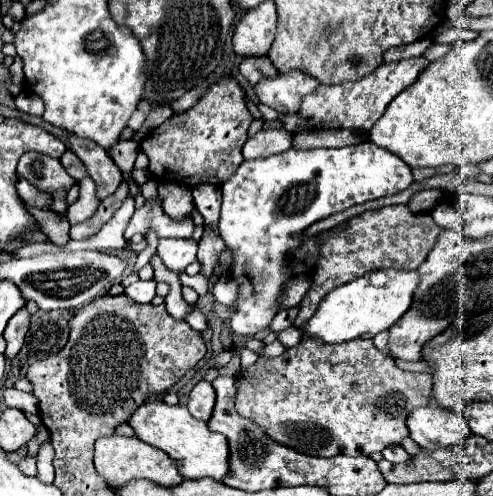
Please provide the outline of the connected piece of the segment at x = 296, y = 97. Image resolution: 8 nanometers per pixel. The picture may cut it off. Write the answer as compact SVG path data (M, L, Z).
M288 72L278 74L276 78L262 80L254 90L262 104L282 112L296 114L300 110L300 102L306 94L318 88L318 80L312 80L308 74Z

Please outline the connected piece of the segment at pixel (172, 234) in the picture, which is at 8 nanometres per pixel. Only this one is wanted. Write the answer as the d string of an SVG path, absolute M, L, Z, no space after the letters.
M156 200L154 204L146 204L134 212L126 226L126 240L130 240L135 234L144 235L148 228L154 228L156 234L166 238L192 238L194 222L184 220L184 224L172 224L172 220L168 220L168 216L160 212L160 200Z

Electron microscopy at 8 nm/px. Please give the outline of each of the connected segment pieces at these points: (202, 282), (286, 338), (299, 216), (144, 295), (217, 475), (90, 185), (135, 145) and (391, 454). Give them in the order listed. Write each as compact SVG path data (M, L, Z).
M185 272L179 274L183 286L193 288L199 296L208 293L208 280L201 274L189 276Z
M291 326L290 328L294 329L286 329L277 333L277 339L286 348L296 346L296 344L298 344L298 342L300 342L302 339L302 334L298 329L296 329L296 327Z
M362 142L356 146L344 148L312 148L298 150L290 148L286 152L244 160L234 176L222 184L222 208L220 208L220 238L234 252L234 266L230 268L230 276L240 286L240 300L230 308L230 328L238 336L254 336L260 330L266 330L274 314L278 312L278 298L284 288L284 280L290 278L288 258L300 246L302 232L330 214L342 212L350 206L364 204L368 200L376 200L382 196L392 196L406 190L412 184L412 170L392 152L384 148Z
M138 280L126 288L126 296L134 302L148 304L156 296L156 280Z
M148 400L134 410L134 414L128 418L128 424L142 442L164 450L178 464L178 470L184 478L198 480L210 476L214 480L222 480L222 476L228 472L228 442L222 434L210 432L204 422L196 420L186 406L170 406L164 400Z
M84 178L80 184L80 198L68 206L66 217L71 225L78 224L94 216L100 200L96 198L96 184L92 178Z
M120 140L113 146L108 154L120 168L123 179L128 180L129 190L132 192L132 198L136 198L138 194L138 186L131 177L131 170L134 168L134 162L139 152L139 143L134 140Z
M386 448L384 452L384 458L388 460L388 462L408 462L410 460L410 454L404 450L404 448Z

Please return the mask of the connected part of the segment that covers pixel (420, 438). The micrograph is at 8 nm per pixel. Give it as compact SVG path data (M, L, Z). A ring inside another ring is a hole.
M440 406L416 408L416 412L408 416L408 430L410 438L426 450L464 444L472 434L468 422L460 414L442 410Z

